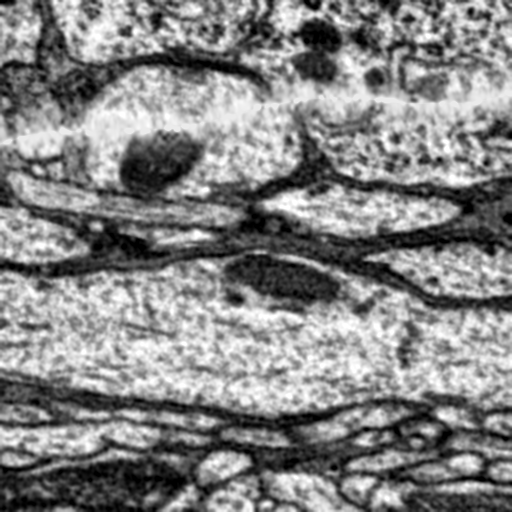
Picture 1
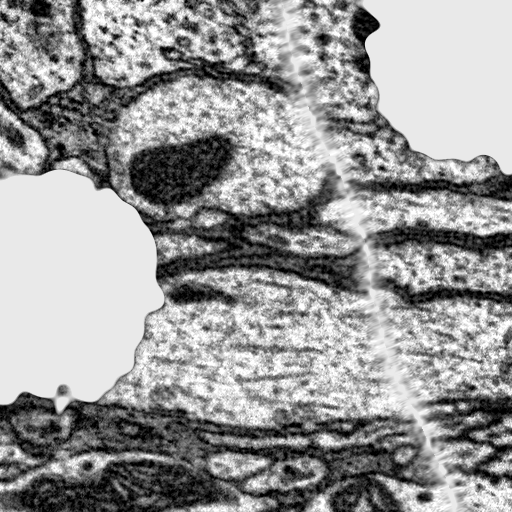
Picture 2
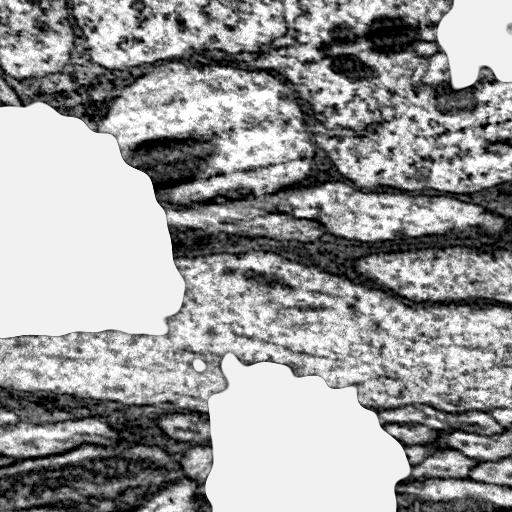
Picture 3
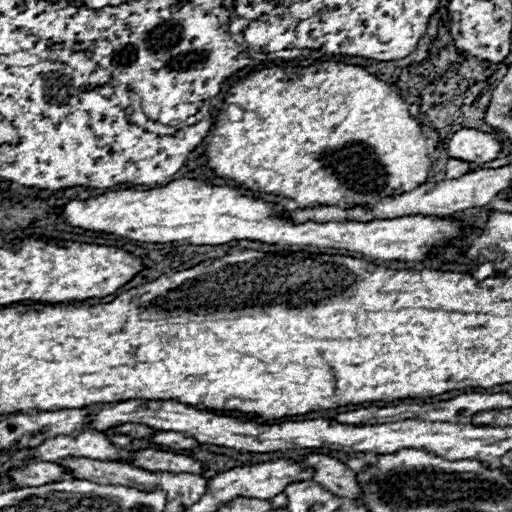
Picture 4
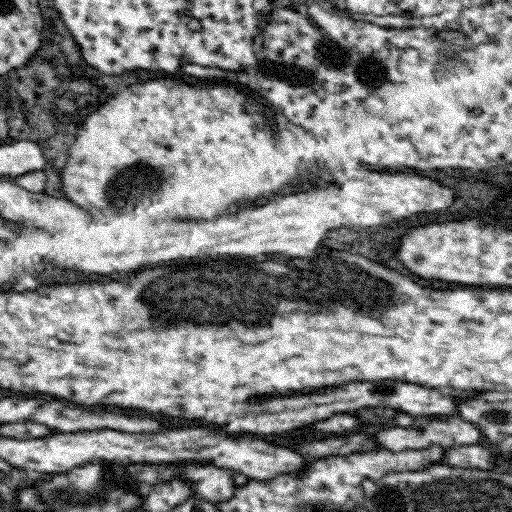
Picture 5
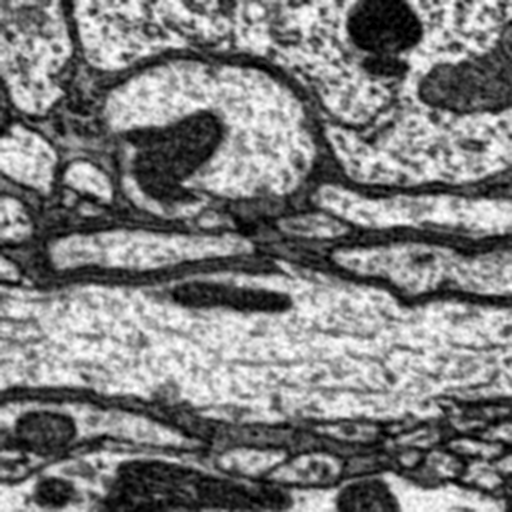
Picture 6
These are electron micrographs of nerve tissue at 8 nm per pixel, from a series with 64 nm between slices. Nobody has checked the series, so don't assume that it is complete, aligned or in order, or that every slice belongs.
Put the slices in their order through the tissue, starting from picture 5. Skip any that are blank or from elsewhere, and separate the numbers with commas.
5, 4, 1, 3, 2, 6

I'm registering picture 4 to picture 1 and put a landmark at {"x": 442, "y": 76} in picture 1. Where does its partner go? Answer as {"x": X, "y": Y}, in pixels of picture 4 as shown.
{"x": 44, "y": 74}

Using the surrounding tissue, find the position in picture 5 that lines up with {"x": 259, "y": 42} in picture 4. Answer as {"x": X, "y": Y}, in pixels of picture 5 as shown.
{"x": 236, "y": 59}

